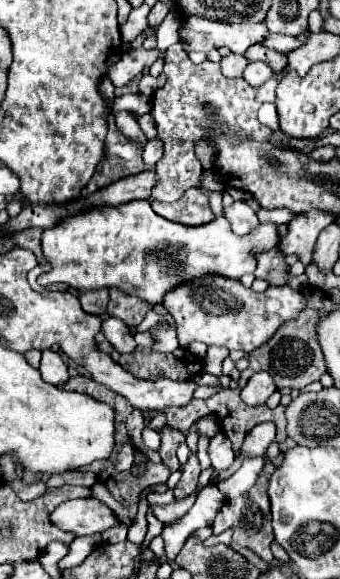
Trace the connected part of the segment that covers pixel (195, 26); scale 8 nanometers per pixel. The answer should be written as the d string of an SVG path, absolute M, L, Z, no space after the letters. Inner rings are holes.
M200 17L180 19L180 43L196 51L212 51L228 47L232 53L244 53L250 45L266 39L268 29L264 23L218 23Z

